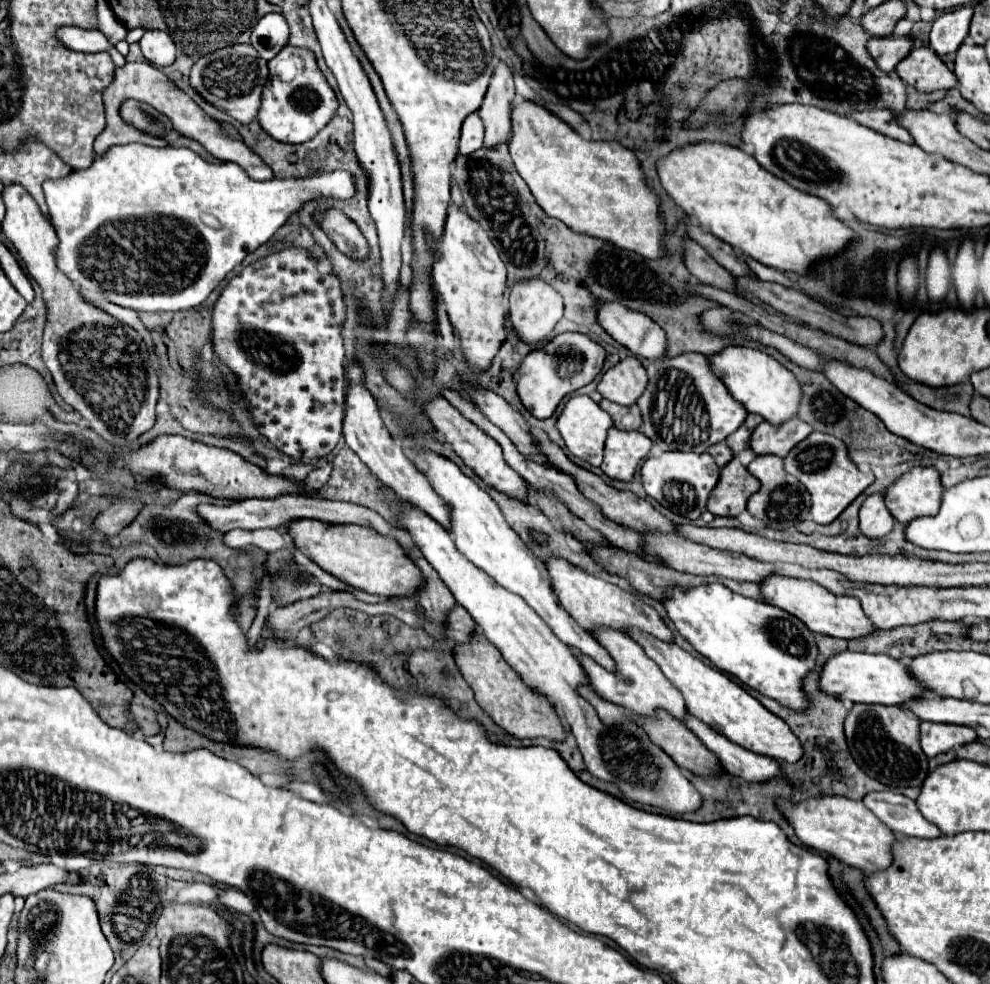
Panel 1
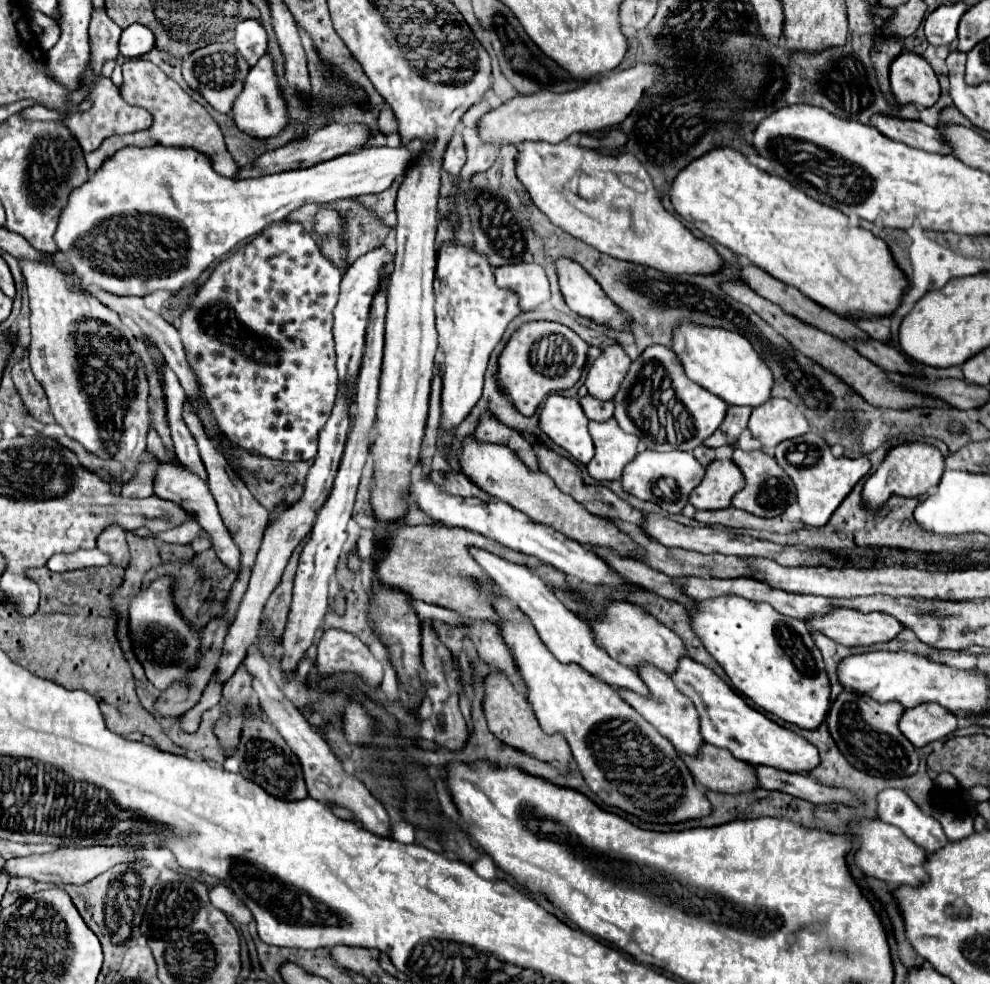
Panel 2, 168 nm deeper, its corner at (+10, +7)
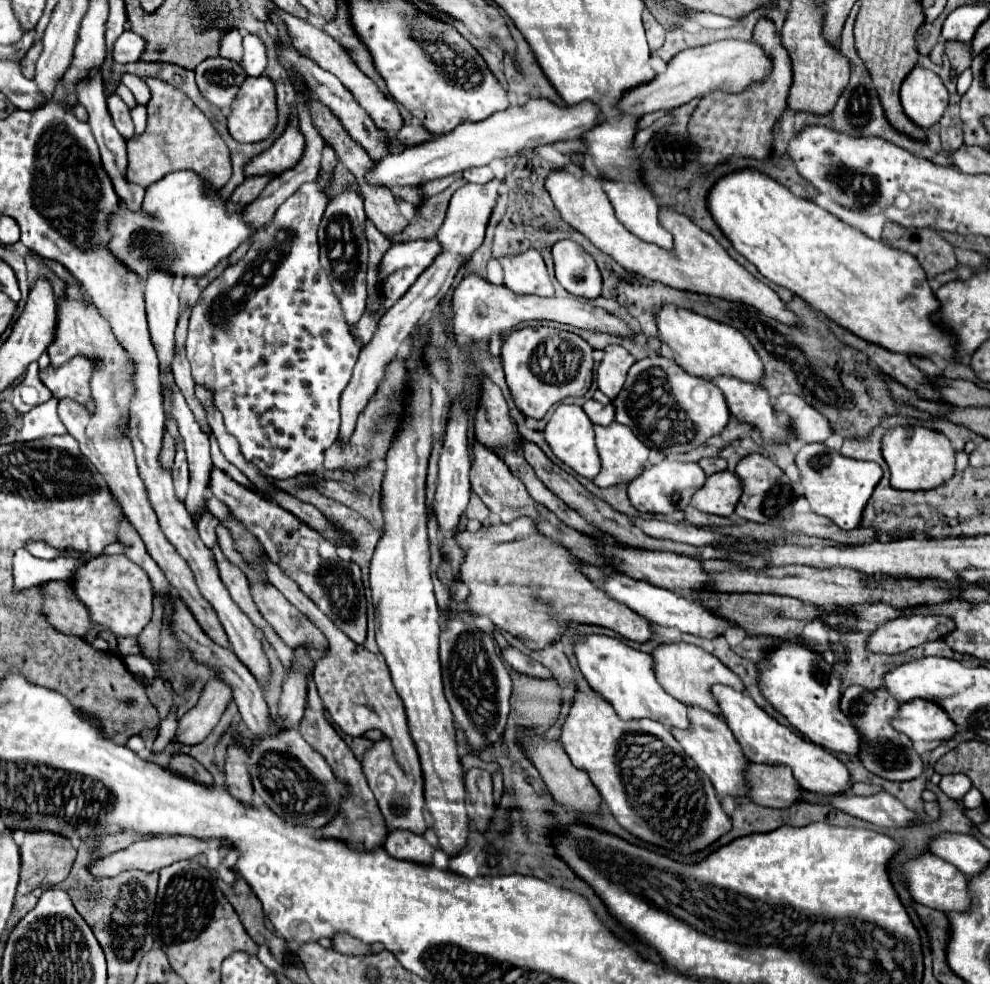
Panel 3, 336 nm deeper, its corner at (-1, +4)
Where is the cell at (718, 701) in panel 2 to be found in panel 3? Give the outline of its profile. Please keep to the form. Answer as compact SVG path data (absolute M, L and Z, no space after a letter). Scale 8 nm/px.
M717 683L711 687L711 693L721 709L721 717L725 719L725 723L729 725L729 729L737 737L737 743L741 745L741 749L743 749L745 757L749 757L749 761L753 761L753 763L783 763L783 765L791 767L797 783L803 789L813 791L813 793L837 795L837 793L847 791L847 785L851 783L849 771L831 751L827 751L825 747L813 745L811 741L803 739L801 735L797 735L789 727L777 723L761 707L757 707L755 701L743 691L737 691L729 685Z

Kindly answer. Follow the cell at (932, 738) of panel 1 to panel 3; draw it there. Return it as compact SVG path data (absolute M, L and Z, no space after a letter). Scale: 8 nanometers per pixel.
M913 699L901 705L899 715L893 719L893 727L905 733L911 741L951 741L957 735L955 723L933 701Z

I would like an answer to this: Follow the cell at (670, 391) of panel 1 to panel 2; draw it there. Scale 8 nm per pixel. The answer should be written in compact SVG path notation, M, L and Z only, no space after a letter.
M648 346L630 366L620 390L612 398L618 426L640 438L648 450L692 452L722 424L728 404L686 378L682 364L668 346Z

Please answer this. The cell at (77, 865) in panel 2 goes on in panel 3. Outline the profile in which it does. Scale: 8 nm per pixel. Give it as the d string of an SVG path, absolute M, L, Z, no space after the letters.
M173 835L173 837L153 837L153 839L145 839L145 841L137 841L131 843L127 849L103 855L95 861L89 863L89 873L93 873L93 877L115 877L123 871L129 869L143 869L143 871L159 871L175 861L181 859L191 859L195 855L199 855L203 849L213 849L219 847L219 841L201 841L195 837L187 837L187 835Z

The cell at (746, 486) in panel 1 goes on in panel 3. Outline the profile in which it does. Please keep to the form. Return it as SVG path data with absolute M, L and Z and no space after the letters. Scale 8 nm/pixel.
M719 471L709 475L705 485L693 495L691 505L703 513L731 517L741 497L741 481L737 473Z

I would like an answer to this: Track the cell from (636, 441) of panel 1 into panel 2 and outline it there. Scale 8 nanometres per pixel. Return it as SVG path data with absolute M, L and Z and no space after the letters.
M614 418L610 422L588 422L596 454L588 462L588 474L594 480L620 480L622 470L636 458L638 438L626 434Z

